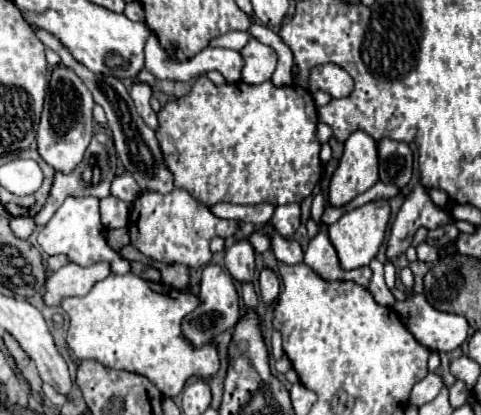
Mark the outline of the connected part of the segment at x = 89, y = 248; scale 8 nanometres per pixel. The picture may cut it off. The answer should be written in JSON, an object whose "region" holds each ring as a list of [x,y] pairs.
{"region":[[[66,197],[48,225],[38,233],[38,245],[46,255],[66,255],[72,263],[92,265],[96,261],[110,261],[114,273],[128,273],[130,263],[108,247],[106,229],[100,221],[100,201],[96,197]]]}

